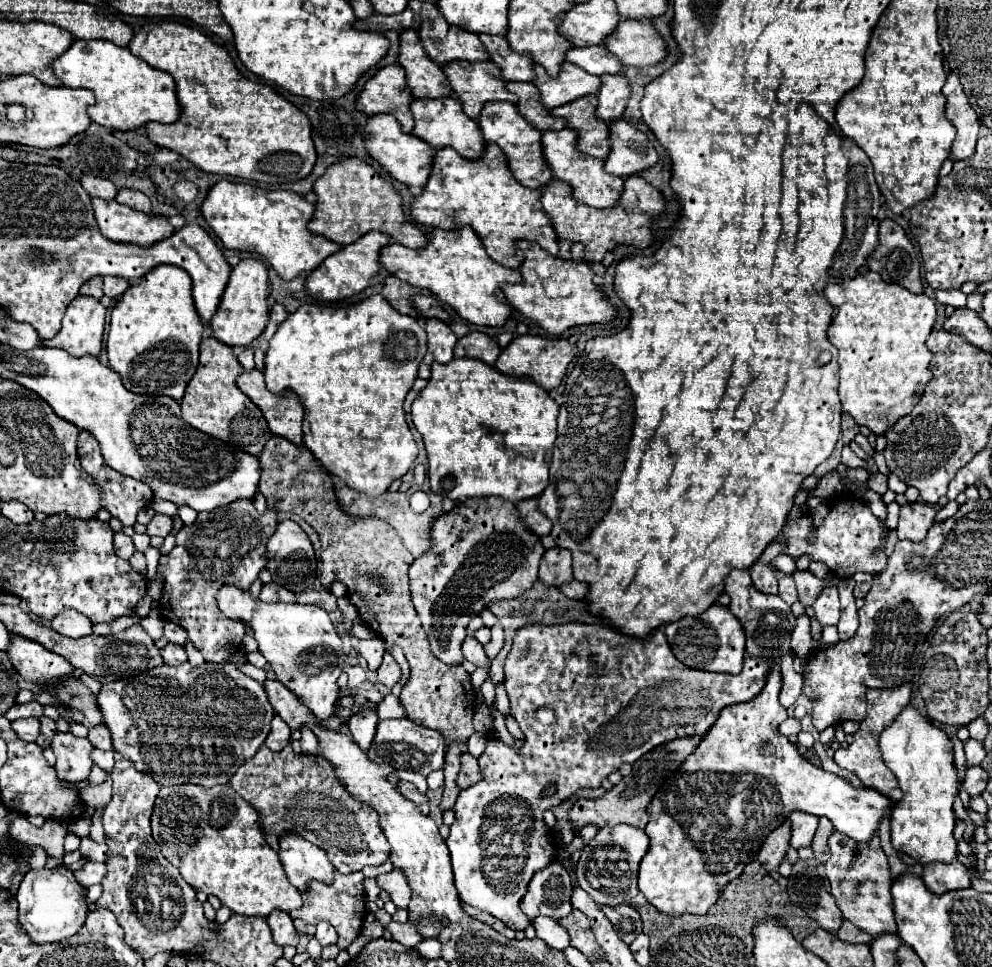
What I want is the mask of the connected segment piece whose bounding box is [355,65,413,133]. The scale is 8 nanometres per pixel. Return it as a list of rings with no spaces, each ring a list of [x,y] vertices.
[[[401,65],[381,67],[359,93],[355,107],[367,115],[389,113],[393,115],[405,133],[413,131],[413,115],[409,103],[413,101],[411,89],[405,83],[405,71]]]

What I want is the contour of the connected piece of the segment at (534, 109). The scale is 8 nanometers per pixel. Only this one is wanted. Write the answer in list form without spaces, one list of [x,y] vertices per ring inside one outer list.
[[[509,81],[507,85],[509,93],[517,95],[517,109],[521,117],[529,125],[533,125],[537,131],[549,131],[549,129],[563,129],[567,125],[565,119],[555,119],[549,115],[549,111],[541,105],[537,97],[537,87],[533,83],[519,83],[519,81]]]

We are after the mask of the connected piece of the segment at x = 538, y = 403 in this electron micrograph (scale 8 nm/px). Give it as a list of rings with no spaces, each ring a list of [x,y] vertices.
[[[454,358],[451,363],[441,365],[441,363],[433,363],[431,365],[431,379],[427,383],[425,389],[419,391],[419,397],[413,401],[411,407],[411,417],[413,417],[413,425],[415,429],[423,435],[423,443],[427,449],[427,457],[429,457],[429,481],[431,481],[431,491],[445,495],[453,501],[467,501],[467,497],[485,497],[485,495],[493,495],[493,497],[501,497],[505,501],[511,503],[519,503],[525,499],[533,499],[537,495],[541,495],[545,491],[545,487],[549,485],[549,465],[551,465],[551,453],[553,453],[553,445],[557,439],[557,413],[559,413],[559,405],[549,397],[549,393],[537,385],[531,377],[511,377],[505,373],[499,373],[495,367],[485,365],[483,361],[471,358]]]

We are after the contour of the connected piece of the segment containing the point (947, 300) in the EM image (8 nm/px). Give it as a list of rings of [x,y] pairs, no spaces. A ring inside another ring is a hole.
[[[959,289],[955,291],[935,291],[937,295],[937,301],[943,303],[943,305],[951,305],[951,307],[965,307],[965,299],[967,295]]]

